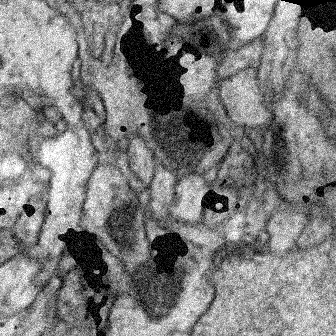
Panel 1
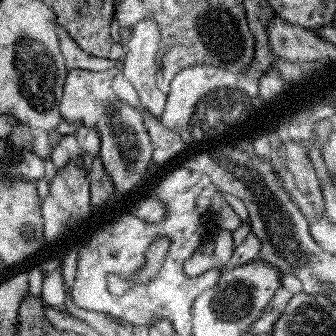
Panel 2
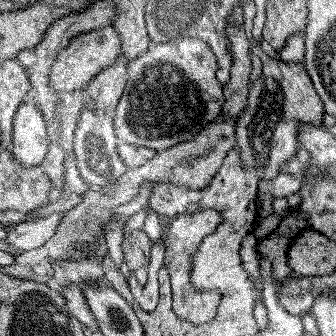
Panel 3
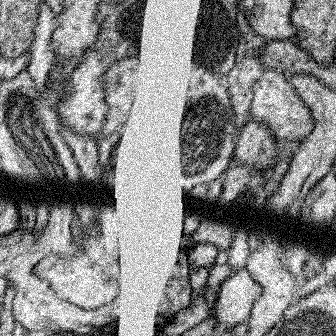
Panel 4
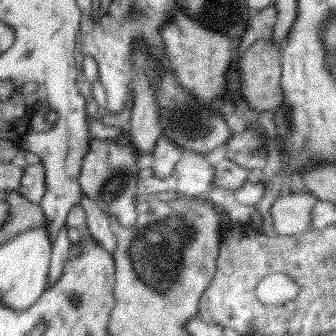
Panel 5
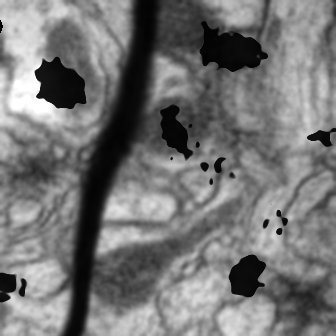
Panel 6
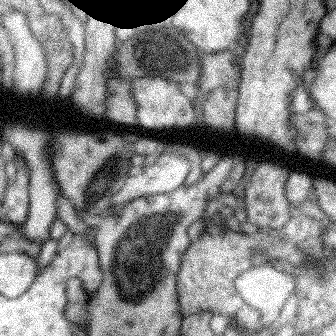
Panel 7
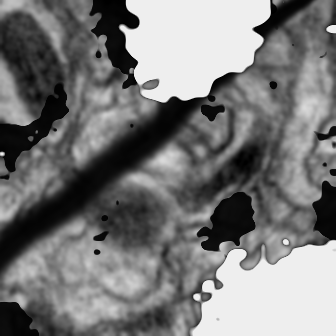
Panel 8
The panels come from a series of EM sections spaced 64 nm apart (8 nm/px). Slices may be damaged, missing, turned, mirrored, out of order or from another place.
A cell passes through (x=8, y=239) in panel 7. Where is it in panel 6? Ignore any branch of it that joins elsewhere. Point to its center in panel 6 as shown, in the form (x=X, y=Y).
(x=58, y=248)

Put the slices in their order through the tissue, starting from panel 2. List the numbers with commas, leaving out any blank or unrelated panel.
2, 3, 4, 8, 6, 7, 5, 1

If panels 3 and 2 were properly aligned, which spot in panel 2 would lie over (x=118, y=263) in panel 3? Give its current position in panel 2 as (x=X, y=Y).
(x=238, y=247)

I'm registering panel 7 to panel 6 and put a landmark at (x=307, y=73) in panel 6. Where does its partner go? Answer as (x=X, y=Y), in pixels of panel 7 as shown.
(x=286, y=94)

